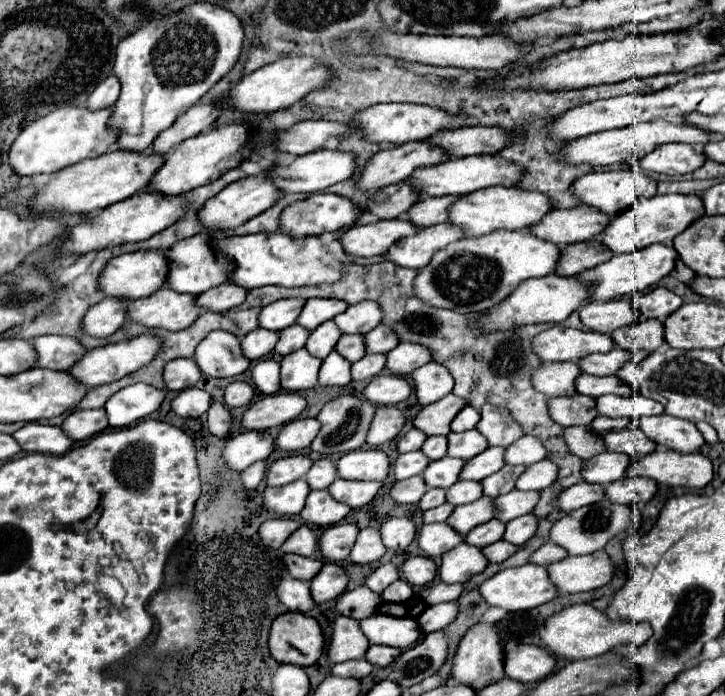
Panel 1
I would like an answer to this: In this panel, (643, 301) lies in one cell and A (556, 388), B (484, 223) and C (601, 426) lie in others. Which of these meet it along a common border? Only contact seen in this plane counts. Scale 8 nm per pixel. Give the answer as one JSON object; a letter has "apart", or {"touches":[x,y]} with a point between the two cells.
{"A":"apart","B":"apart","C":"apart"}

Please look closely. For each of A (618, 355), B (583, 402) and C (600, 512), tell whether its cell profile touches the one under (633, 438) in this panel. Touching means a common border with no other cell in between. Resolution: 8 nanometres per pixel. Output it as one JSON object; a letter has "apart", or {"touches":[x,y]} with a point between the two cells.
{"A":"apart","B":"apart","C":"apart"}

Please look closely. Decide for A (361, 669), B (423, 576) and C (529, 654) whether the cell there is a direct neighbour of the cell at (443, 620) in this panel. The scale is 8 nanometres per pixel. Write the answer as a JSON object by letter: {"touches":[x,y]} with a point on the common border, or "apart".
{"A":"apart","B":"apart","C":"apart"}

